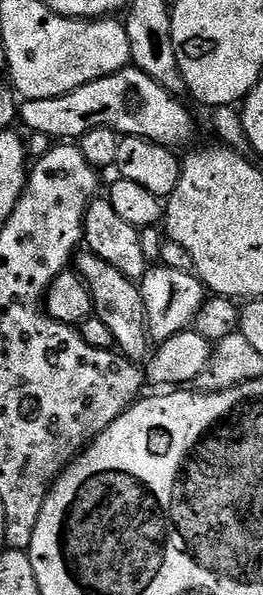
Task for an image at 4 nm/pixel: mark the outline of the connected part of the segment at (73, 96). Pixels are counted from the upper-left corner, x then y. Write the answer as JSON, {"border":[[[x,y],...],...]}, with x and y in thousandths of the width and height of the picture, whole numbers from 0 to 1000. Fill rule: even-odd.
{"border":[[[483,111],[452,123],[392,129],[376,136],[346,136],[270,156],[240,156],[224,163],[179,163],[175,166],[99,166],[72,180],[76,212],[99,213],[99,222],[163,224],[205,237],[300,237],[346,217],[422,217],[460,230],[510,234],[555,234],[578,240],[601,240],[646,250],[673,247],[715,249],[734,234],[734,193],[684,173],[677,161],[654,153],[620,150],[559,123],[544,123],[525,113]]]}

